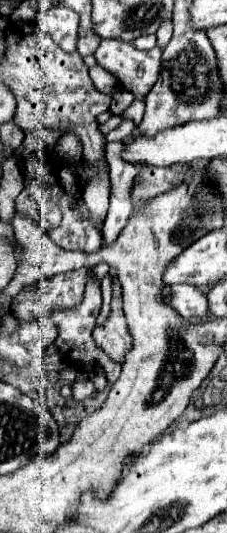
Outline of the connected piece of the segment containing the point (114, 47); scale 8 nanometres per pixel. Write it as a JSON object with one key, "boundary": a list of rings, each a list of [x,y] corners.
{"boundary":[[[103,39],[95,57],[97,63],[111,71],[119,79],[121,87],[133,91],[135,97],[147,95],[161,69],[159,47],[141,51],[121,39]]]}

